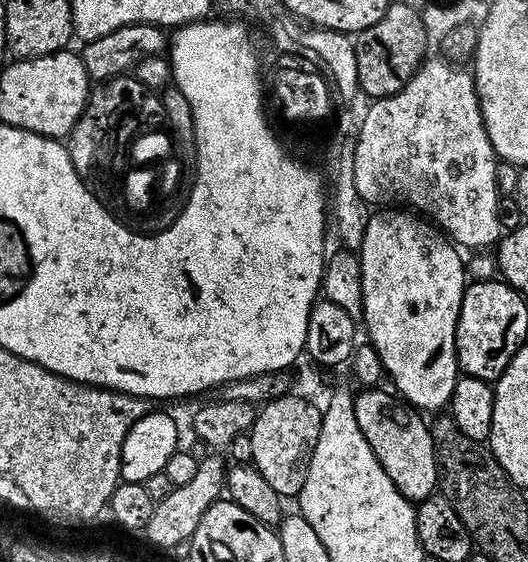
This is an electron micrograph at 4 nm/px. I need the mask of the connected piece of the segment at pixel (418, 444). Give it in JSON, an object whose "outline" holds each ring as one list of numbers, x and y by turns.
{"outline":[[371,388,355,396,355,416,366,441,378,457,386,475,394,481,408,502,419,505,431,499,440,483,440,468,436,459,436,446,427,419,410,403,393,392]]}

